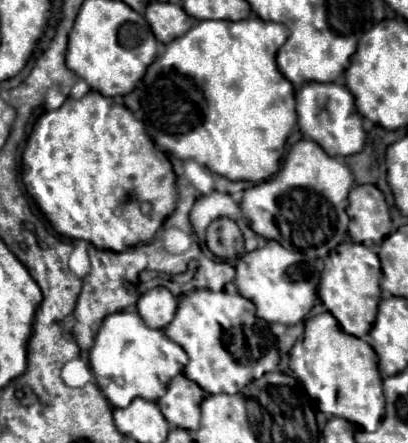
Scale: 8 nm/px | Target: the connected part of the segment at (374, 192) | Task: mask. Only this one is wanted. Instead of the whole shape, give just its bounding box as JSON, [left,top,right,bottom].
[349,184,391,246]

